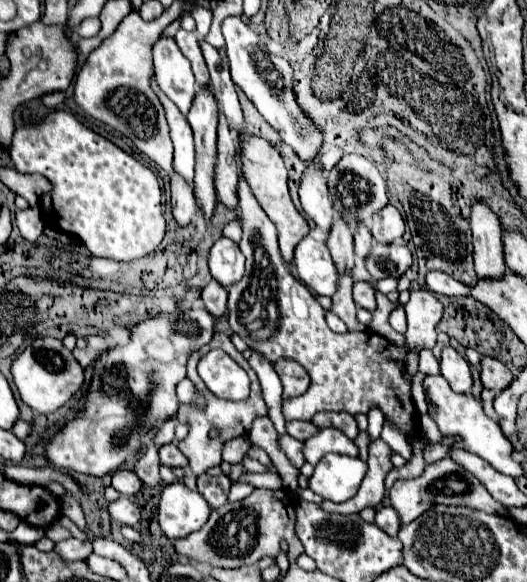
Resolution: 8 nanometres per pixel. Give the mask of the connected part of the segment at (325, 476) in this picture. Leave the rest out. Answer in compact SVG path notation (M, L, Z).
M330 453L314 467L308 487L326 501L342 503L358 493L366 471L368 465L362 459Z

